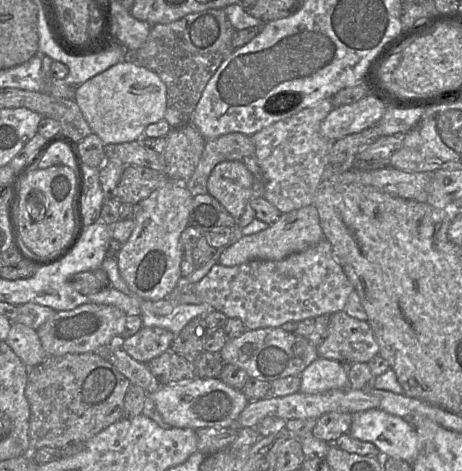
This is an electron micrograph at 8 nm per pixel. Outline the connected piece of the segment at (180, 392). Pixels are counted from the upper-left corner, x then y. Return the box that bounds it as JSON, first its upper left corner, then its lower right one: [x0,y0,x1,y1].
[148,377,249,430]

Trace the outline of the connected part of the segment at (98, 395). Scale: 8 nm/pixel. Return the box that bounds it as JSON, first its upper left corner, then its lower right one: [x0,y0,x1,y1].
[25,352,131,451]

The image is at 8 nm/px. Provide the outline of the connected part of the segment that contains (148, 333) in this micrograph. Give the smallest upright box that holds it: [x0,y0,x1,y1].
[116,326,174,363]

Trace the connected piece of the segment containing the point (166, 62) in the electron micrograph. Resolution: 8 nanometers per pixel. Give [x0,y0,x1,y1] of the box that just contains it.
[123,8,235,128]

